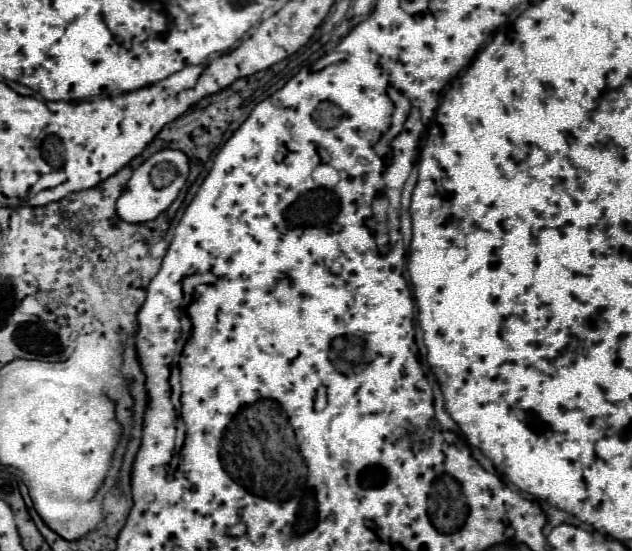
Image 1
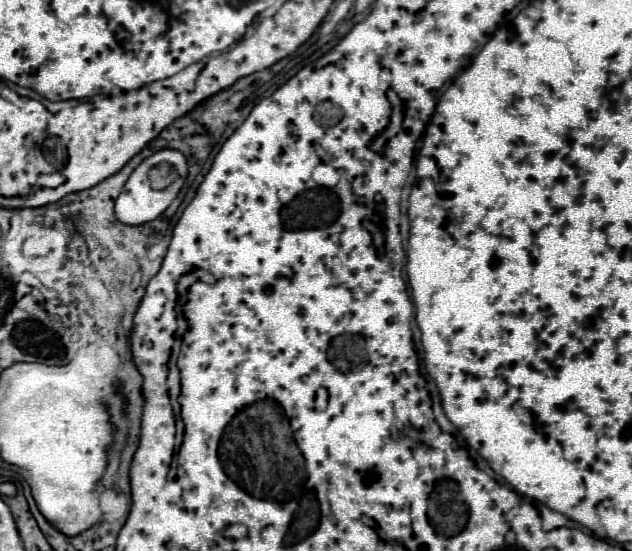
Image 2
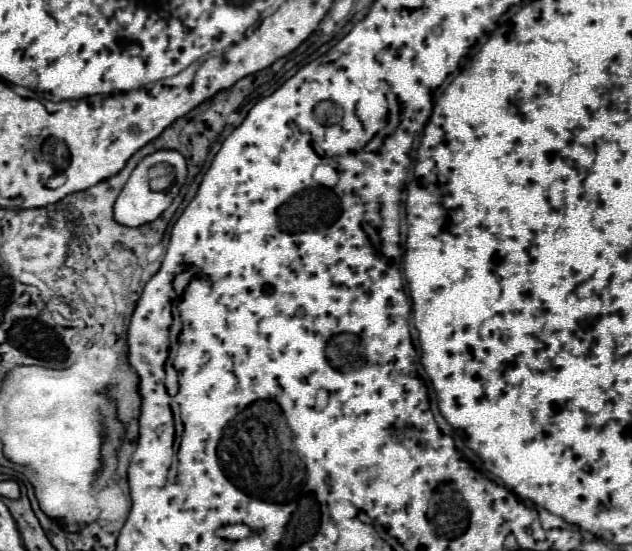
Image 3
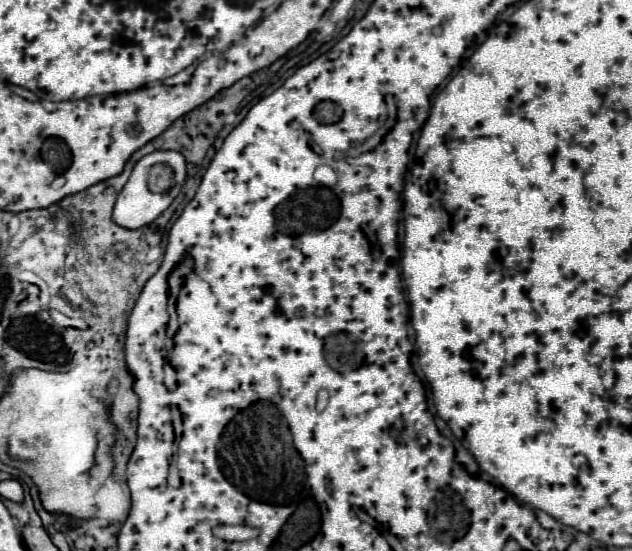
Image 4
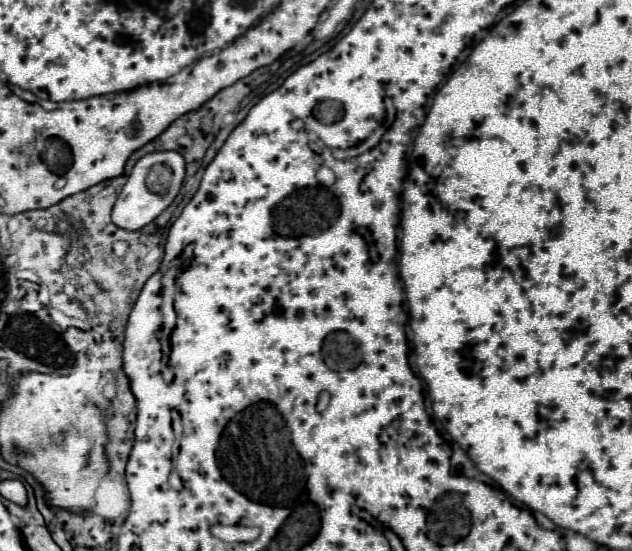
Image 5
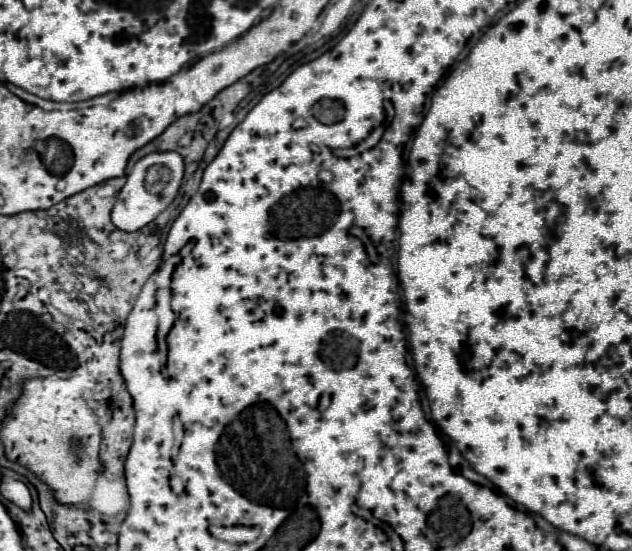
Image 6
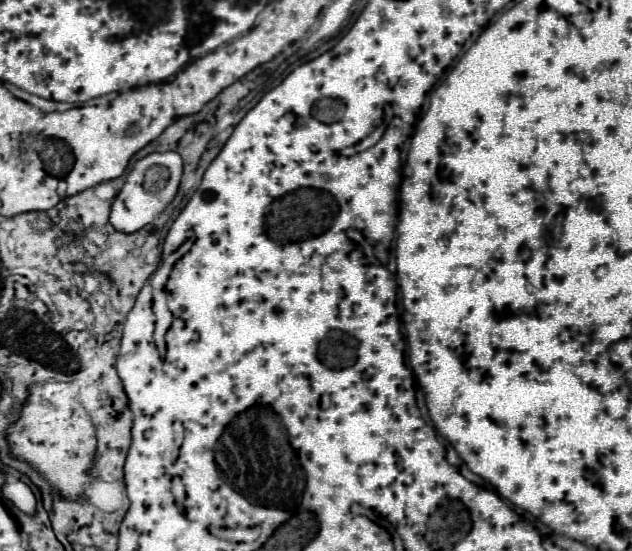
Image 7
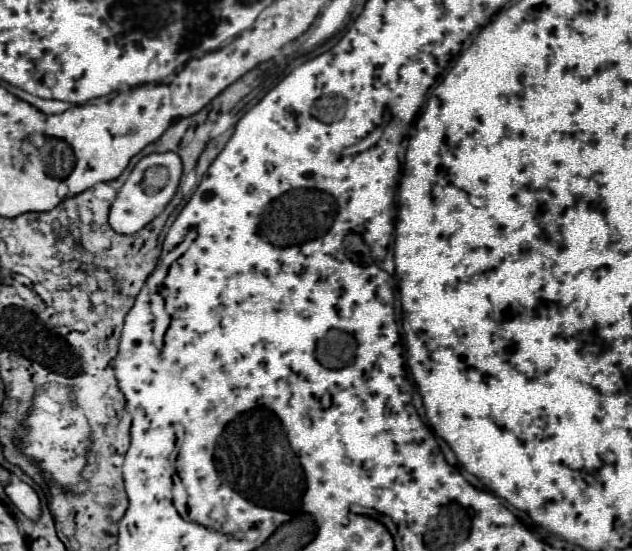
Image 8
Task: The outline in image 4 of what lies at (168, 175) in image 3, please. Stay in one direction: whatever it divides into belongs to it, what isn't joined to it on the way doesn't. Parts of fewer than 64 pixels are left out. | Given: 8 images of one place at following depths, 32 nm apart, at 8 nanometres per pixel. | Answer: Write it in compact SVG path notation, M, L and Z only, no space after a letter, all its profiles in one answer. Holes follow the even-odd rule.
M156 150L144 156L132 170L130 180L118 194L114 204L114 222L124 228L140 228L144 224L154 222L178 196L182 184L186 180L186 162L180 152L174 150Z

